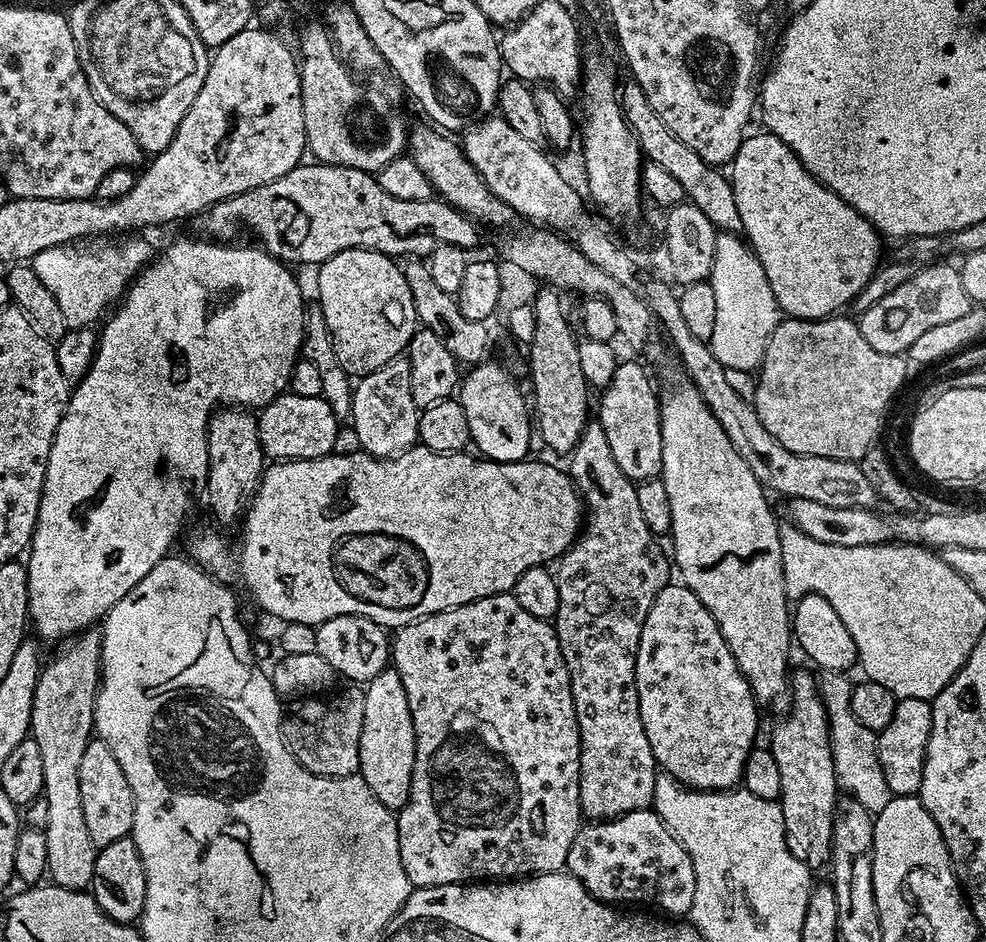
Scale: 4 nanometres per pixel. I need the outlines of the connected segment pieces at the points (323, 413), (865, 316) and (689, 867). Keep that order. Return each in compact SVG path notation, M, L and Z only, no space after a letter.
M285 390L278 398L271 400L266 407L259 409L256 425L265 457L269 461L279 462L313 460L333 455L335 436L342 424L337 420L334 410L330 410L323 396L302 398L302 394Z
M932 262L921 267L898 290L890 290L886 298L874 302L870 310L859 313L858 323L866 341L882 354L901 355L907 353L914 341L934 326L962 318L970 307L966 290L962 287L959 267Z
M652 808L613 820L588 822L570 842L567 871L604 903L613 906L649 904L668 918L684 918L694 902L694 862L676 835Z

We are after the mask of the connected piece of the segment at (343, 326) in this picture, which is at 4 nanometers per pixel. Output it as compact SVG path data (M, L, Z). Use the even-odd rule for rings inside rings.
M351 248L334 254L334 258L319 265L317 272L320 272L316 276L316 292L320 295L317 296L318 303L322 306L322 314L326 314L326 326L330 326L334 354L338 354L338 362L342 362L342 370L346 370L349 377L359 378L370 374L407 349L418 321L404 269L393 257L383 256L373 248Z

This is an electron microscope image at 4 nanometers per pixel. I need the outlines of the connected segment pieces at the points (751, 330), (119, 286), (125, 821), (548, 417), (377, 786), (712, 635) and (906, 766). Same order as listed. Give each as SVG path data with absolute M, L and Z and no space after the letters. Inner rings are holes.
M734 232L716 233L716 245L714 246L714 266L710 282L714 286L714 299L718 306L714 321L714 334L710 341L710 347L714 358L725 370L736 372L748 372L759 369L766 354L767 340L774 332L782 319L782 313L778 306L778 298L774 298L774 290L770 290L770 282L766 278L766 270L762 270L762 262L752 252L743 235Z
M90 251L87 256L41 256L38 253L32 257L30 266L42 286L54 294L68 329L78 329L95 325L95 320L105 315L104 307L115 305L153 259L154 256L94 256Z
M89 740L78 766L78 787L82 790L82 815L86 817L86 830L90 830L90 838L97 849L132 835L136 809L134 794L130 790L130 782L126 782L126 774L122 774L122 766L118 766L118 758L114 758L105 740Z
M544 286L536 293L531 308L534 314L534 336L527 345L528 368L532 371L530 408L534 413L534 428L538 440L552 452L571 454L582 438L582 430L590 419L588 413L588 380L582 378L582 362L578 362L578 336L568 325L568 316L560 302L561 293Z
M389 666L367 681L363 689L366 714L362 714L362 742L360 743L360 770L358 775L374 790L374 798L393 814L399 813L410 798L410 786L416 757L416 735L406 702L406 690L395 667Z
M669 582L654 598L650 614L646 614L636 655L636 685L640 717L646 738L650 738L650 750L667 775L695 791L729 791L741 783L744 763L757 743L758 701L742 670L738 670L738 662L734 662L726 638L722 638L722 630L718 630L718 622L714 622L710 610L706 610L683 583Z
M899 698L890 722L876 738L878 762L893 796L914 796L922 786L922 770L926 762L926 746L932 729L932 705L922 698Z

